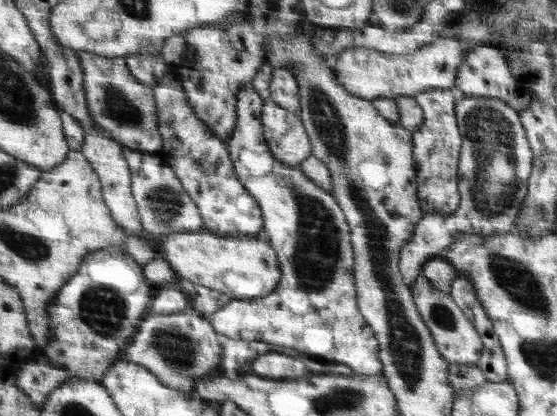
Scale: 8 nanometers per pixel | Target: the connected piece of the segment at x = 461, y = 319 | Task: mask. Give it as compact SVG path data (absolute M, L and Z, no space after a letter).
M422 273L416 278L411 291L416 310L419 312L423 323L427 325L439 354L450 364L453 362L465 362L465 364L478 362L480 360L479 354L484 347L481 346L482 340L479 340L479 333L475 326L456 304L456 301L452 299L452 295L440 292L431 283L431 280L423 276Z

